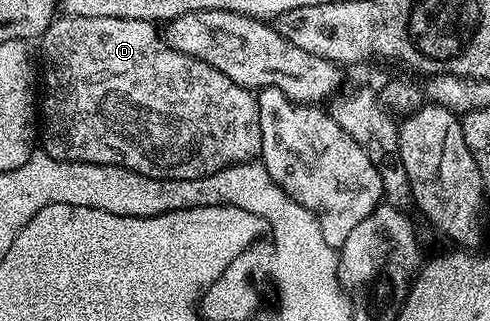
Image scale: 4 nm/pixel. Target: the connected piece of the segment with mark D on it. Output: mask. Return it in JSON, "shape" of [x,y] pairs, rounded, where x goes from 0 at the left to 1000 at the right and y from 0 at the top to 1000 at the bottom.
{"shape":[[[112,50],[82,118],[82,452],[98,489],[124,502],[161,502],[198,514],[235,514],[310,558],[337,564],[390,564],[427,539],[449,533],[467,514],[488,514],[492,502],[520,498],[533,480],[531,383],[527,380],[527,308],[512,280],[490,271],[465,246],[441,209],[351,159],[339,140],[324,81],[310,65],[286,59],[245,59],[243,53],[139,53]]]}

